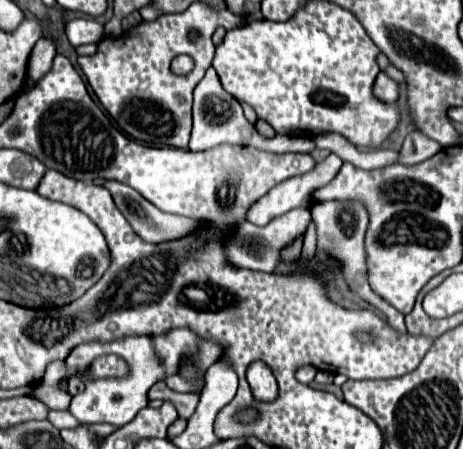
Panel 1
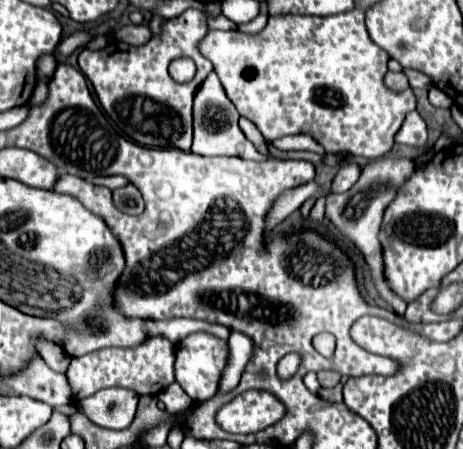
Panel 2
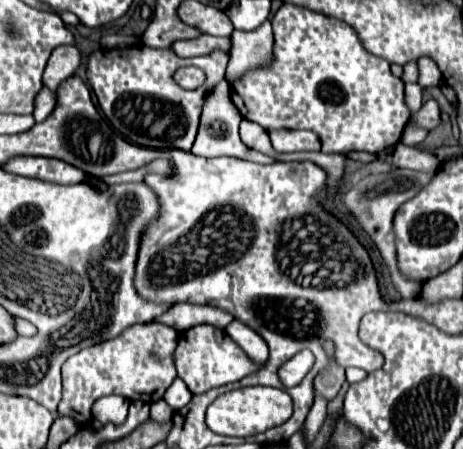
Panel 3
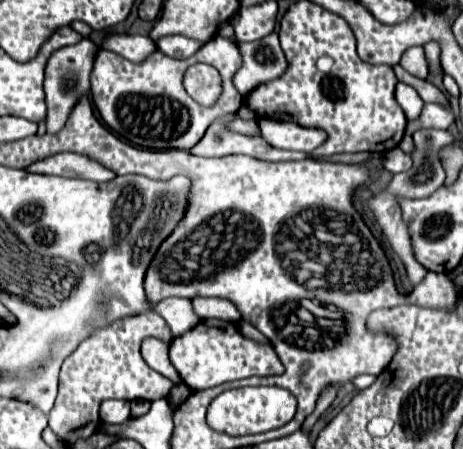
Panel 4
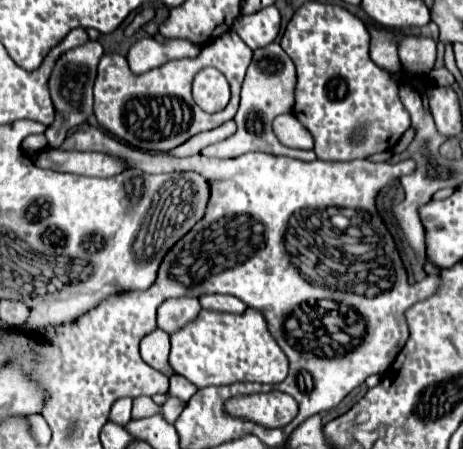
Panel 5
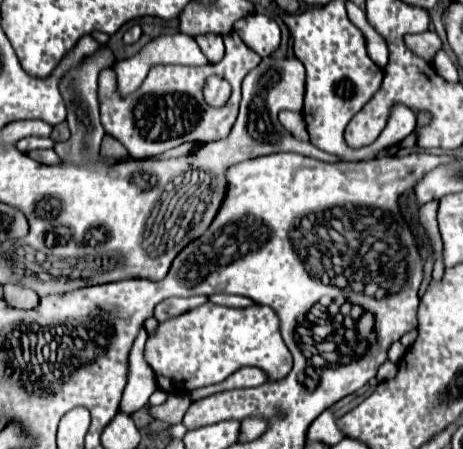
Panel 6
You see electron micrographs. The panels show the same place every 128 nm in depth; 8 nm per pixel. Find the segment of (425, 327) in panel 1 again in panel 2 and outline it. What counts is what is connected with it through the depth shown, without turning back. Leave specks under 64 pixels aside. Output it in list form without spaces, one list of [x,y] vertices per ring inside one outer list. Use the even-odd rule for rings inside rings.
[[[434,288],[420,294],[416,300],[412,300],[406,308],[406,320],[410,322],[436,322],[432,312],[432,300],[434,300]]]

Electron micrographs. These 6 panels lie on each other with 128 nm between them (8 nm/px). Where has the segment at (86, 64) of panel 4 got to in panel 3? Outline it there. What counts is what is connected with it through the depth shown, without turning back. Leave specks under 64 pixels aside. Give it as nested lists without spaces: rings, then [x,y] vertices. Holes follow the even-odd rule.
[[[60,46],[52,52],[46,70],[44,70],[44,86],[50,88],[54,94],[64,78],[74,76],[82,64],[82,54],[76,46]]]

